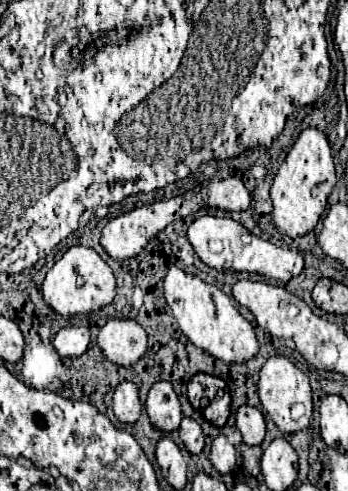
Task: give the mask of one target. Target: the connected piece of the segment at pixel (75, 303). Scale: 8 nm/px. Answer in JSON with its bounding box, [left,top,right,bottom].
[43,245,115,315]

